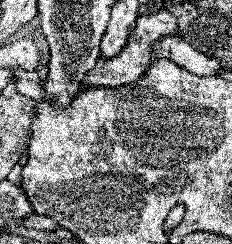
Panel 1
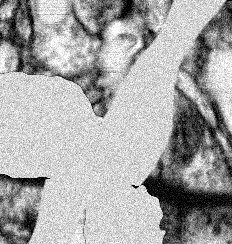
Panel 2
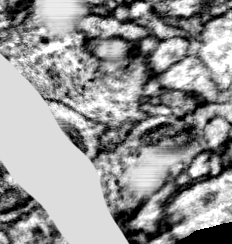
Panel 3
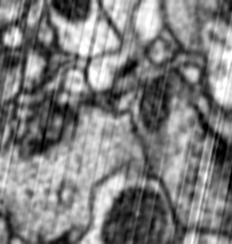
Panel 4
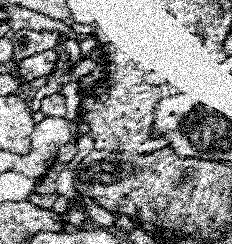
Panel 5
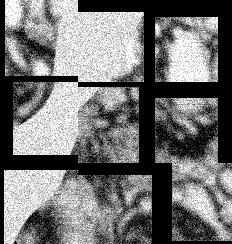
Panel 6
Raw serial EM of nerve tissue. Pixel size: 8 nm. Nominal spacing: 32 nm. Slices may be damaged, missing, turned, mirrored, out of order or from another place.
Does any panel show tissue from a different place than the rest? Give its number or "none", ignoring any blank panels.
1

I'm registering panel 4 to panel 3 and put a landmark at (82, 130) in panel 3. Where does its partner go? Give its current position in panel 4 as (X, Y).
(128, 180)

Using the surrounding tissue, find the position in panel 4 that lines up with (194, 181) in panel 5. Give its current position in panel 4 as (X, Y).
(186, 193)

